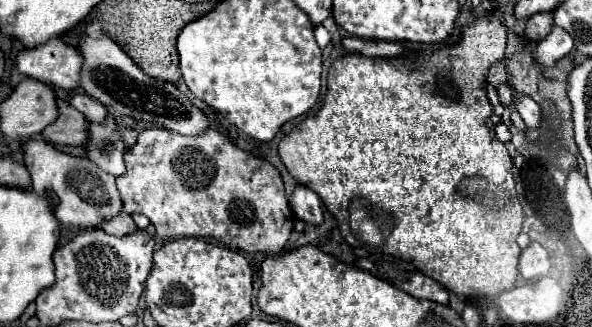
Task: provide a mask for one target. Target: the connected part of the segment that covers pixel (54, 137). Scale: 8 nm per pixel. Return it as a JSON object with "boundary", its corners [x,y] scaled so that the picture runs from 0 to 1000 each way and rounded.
{"boundary":[[[96,303],[100,358],[73,394],[73,419],[90,443],[140,443],[147,425],[147,364],[110,303]]]}

